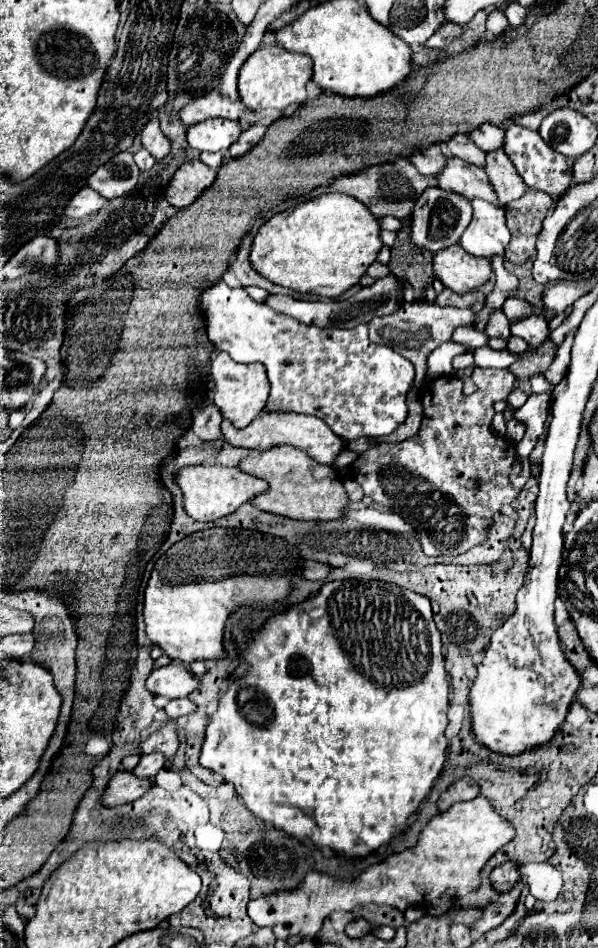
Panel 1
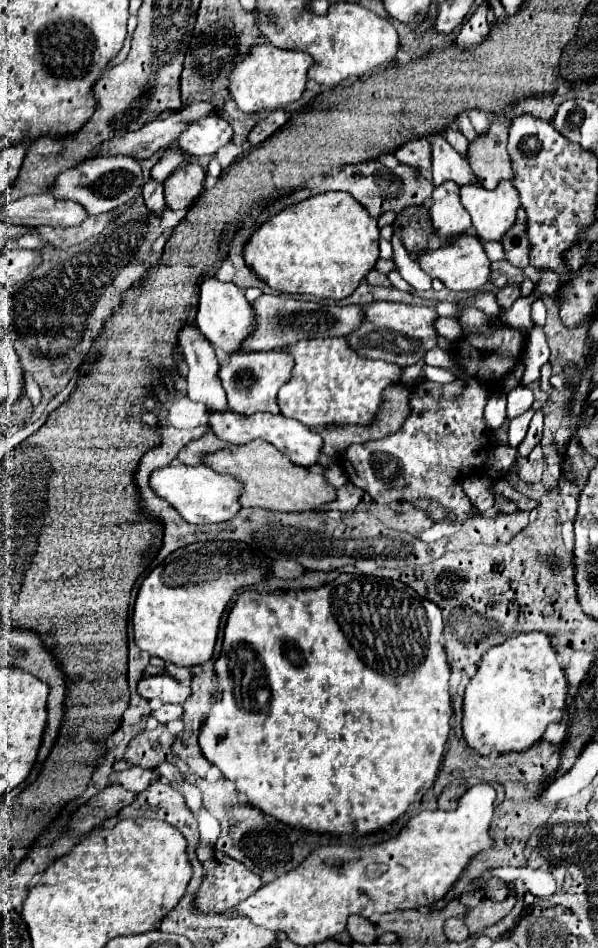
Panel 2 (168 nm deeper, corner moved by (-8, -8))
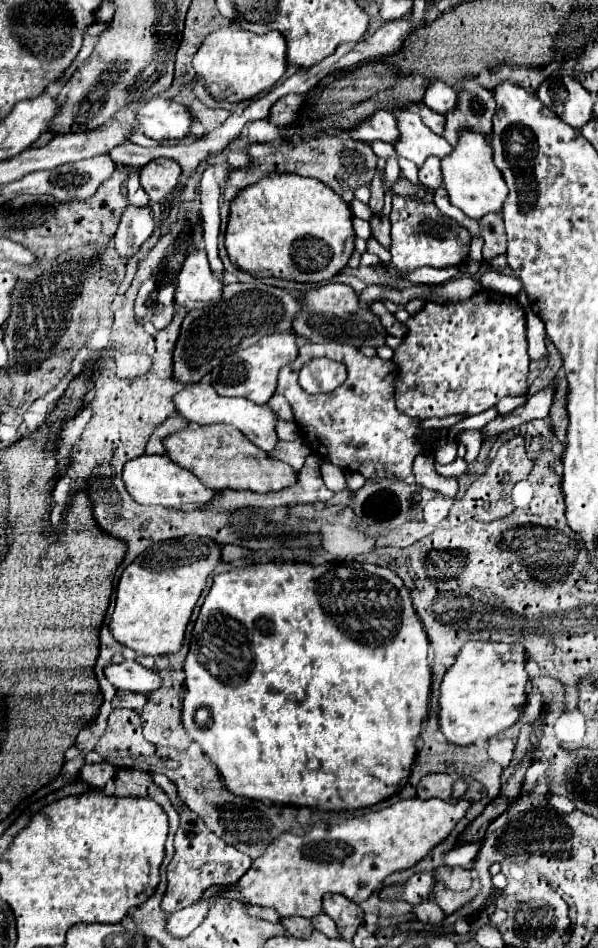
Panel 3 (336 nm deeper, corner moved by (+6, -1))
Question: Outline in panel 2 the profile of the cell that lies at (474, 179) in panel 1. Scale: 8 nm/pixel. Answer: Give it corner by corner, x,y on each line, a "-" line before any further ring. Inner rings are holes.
432,135
432,181
440,185
452,179
458,185
472,183
476,175
468,167
466,157
462,157
442,135

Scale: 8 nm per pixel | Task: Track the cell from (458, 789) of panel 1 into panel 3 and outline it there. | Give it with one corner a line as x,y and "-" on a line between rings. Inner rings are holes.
428,774
420,780
418,784
418,798
442,798
442,800
452,800
450,788
452,782
456,780
456,774

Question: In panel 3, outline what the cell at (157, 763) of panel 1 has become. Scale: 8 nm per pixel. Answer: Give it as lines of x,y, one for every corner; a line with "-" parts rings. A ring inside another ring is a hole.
100,762
100,764
86,764
82,770
80,770
80,780
88,782
90,786
94,788
104,788
106,782
114,780
116,776
116,766
110,764
110,762

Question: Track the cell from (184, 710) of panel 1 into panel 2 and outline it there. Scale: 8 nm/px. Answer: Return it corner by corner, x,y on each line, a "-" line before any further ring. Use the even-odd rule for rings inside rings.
162,705
160,709
152,711
150,715
158,721
158,723
168,723
168,721
174,721
174,719
180,719
182,717
182,707
180,705

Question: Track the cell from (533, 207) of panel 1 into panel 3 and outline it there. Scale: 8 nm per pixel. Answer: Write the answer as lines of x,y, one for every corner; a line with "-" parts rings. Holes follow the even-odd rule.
490,212
480,220
480,236
484,240
484,260
506,254
506,232
500,212

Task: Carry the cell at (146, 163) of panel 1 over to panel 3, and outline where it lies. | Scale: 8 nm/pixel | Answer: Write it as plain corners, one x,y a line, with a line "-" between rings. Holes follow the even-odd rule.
128,204
126,214
122,214
122,220
116,230
116,250
120,256
130,258
138,252
142,242
152,234
154,230
154,218
150,206
132,206

